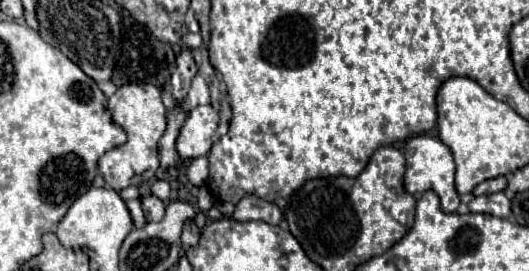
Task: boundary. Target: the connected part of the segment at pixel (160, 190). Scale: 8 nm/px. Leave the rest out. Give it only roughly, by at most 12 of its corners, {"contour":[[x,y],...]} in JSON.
{"contour":[[155,180],[151,192],[157,198],[167,200],[171,186],[165,180]]}

